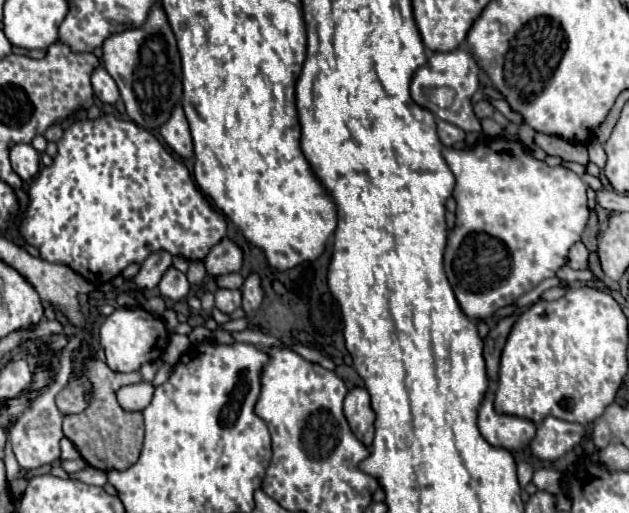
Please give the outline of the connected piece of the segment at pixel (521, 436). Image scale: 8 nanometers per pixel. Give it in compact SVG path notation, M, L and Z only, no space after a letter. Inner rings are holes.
M491 392L485 394L479 406L477 426L489 444L501 446L507 450L521 450L535 436L535 424L531 420L495 412Z

